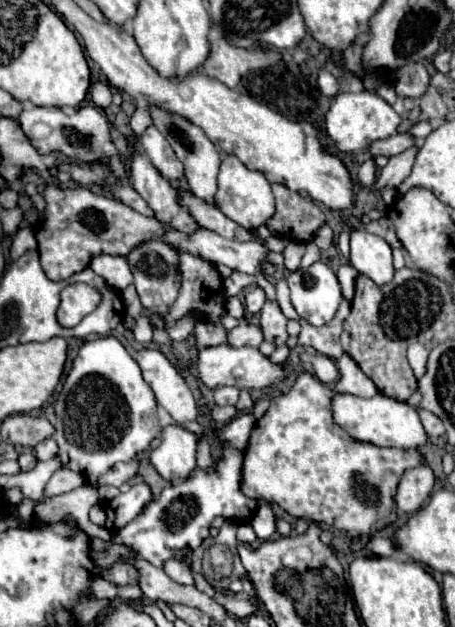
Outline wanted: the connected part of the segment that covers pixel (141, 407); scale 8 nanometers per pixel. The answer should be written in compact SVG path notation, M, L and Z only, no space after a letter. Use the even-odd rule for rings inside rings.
M108 335L86 341L66 375L64 387L54 403L56 433L62 465L82 473L88 481L98 479L118 461L130 461L160 433L156 399L144 381L138 363L124 345Z

